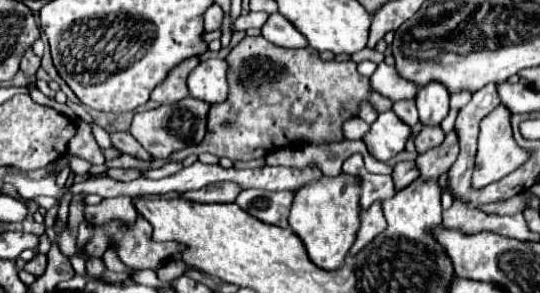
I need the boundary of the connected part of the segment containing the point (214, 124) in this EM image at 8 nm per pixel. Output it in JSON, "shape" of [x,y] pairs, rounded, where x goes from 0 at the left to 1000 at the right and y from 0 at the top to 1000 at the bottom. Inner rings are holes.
{"shape":[[[454,126],[417,195],[424,215],[424,331],[406,358],[391,358],[380,474],[350,509],[320,522],[313,543],[291,543],[280,556],[254,549],[239,529],[202,543],[202,570],[250,570],[291,577],[309,549],[339,549],[354,522],[391,522],[435,549],[461,549],[491,536],[513,502],[535,502],[554,488],[613,488],[635,481],[635,413],[661,399],[665,352],[683,338],[702,386],[724,372],[724,345],[683,304],[683,270],[661,249],[654,208],[598,208],[591,174],[569,167],[524,167],[498,147],[491,126]]]}

